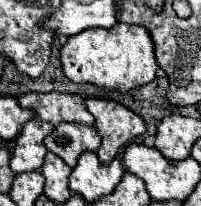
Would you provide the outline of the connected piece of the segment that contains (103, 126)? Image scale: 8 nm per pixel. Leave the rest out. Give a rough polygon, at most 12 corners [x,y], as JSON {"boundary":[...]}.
{"boundary":[[86,99],[110,163],[146,131],[144,119],[116,101]]}

